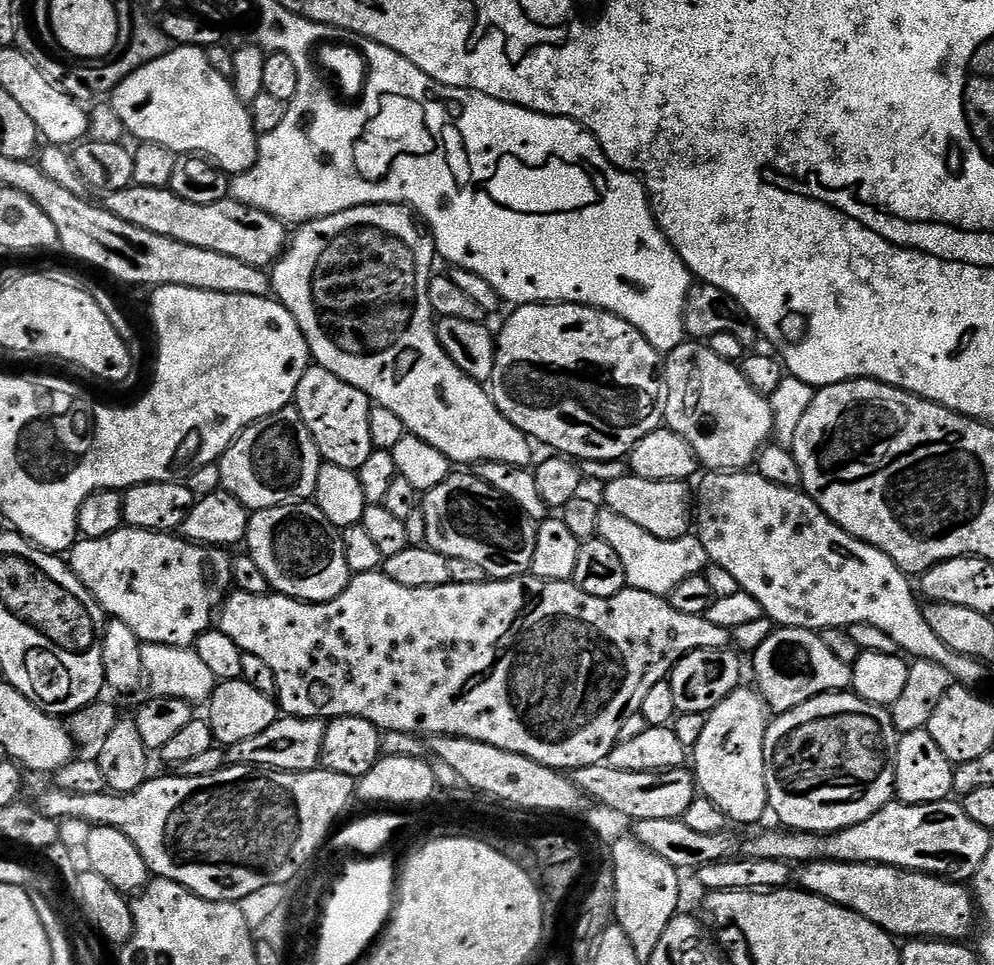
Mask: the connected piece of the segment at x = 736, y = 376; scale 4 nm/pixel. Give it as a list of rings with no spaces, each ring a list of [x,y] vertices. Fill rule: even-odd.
[[[685,342],[667,353],[662,368],[663,423],[674,434],[686,438],[694,450],[697,461],[705,469],[717,472],[739,472],[753,467],[760,449],[773,439],[772,405],[769,397],[758,394],[750,382],[740,373],[736,364],[726,362],[710,350],[704,342]]]

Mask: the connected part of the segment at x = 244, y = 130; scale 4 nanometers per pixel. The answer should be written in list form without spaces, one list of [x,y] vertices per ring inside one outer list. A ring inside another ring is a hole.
[[[176,46],[158,62],[134,70],[110,94],[114,114],[122,118],[125,133],[129,137],[137,136],[137,141],[145,144],[161,144],[177,154],[199,154],[207,156],[213,164],[229,174],[239,174],[250,170],[256,161],[258,134],[254,130],[252,113],[249,105],[238,98],[232,89],[232,81],[227,76],[218,74],[210,66],[207,51],[203,47]]]

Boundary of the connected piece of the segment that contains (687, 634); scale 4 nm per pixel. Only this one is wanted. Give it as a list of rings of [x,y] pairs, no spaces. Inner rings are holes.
[[[377,570],[374,572],[358,572],[349,579],[346,590],[342,590],[342,594],[338,594],[338,598],[328,600],[324,604],[305,604],[302,600],[295,600],[289,596],[279,594],[246,594],[239,590],[233,591],[231,595],[225,599],[218,613],[218,630],[222,634],[226,634],[226,638],[234,638],[234,642],[240,648],[241,652],[255,654],[258,658],[262,658],[262,662],[266,662],[266,666],[270,666],[270,670],[274,670],[274,678],[276,679],[276,696],[278,697],[278,708],[284,716],[298,716],[302,720],[337,720],[339,716],[357,716],[358,718],[366,718],[370,722],[374,722],[374,726],[380,729],[381,733],[387,732],[406,732],[411,734],[419,734],[424,738],[433,736],[461,736],[462,738],[470,738],[478,742],[486,742],[490,746],[498,746],[498,750],[506,750],[514,754],[522,754],[526,758],[530,758],[534,762],[538,762],[547,768],[555,768],[557,770],[575,770],[582,766],[594,766],[595,764],[603,764],[607,761],[608,756],[614,750],[614,746],[619,744],[624,732],[624,719],[627,716],[635,717],[639,713],[642,702],[646,699],[646,694],[654,686],[654,682],[662,682],[669,679],[672,667],[680,661],[686,654],[690,654],[694,649],[706,650],[707,648],[728,648],[730,644],[729,629],[722,626],[714,626],[714,622],[710,622],[707,616],[695,616],[694,614],[682,614],[678,610],[674,610],[674,606],[668,604],[667,599],[662,596],[655,596],[649,592],[643,592],[637,588],[623,588],[618,594],[614,594],[614,598],[594,598],[590,594],[586,594],[582,590],[578,590],[578,586],[567,580],[543,580],[531,574],[523,576],[515,576],[509,580],[493,580],[491,578],[484,581],[483,584],[447,584],[446,586],[434,586],[433,588],[415,588],[414,586],[401,586],[399,582],[394,582],[394,578],[390,578],[384,571]]]

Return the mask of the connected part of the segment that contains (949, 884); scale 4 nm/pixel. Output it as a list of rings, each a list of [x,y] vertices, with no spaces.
[[[814,860],[798,872],[799,887],[821,896],[831,904],[849,908],[874,922],[893,937],[935,938],[959,941],[974,928],[974,896],[963,883],[927,876],[925,872],[906,872],[886,864],[843,864],[833,860]]]

